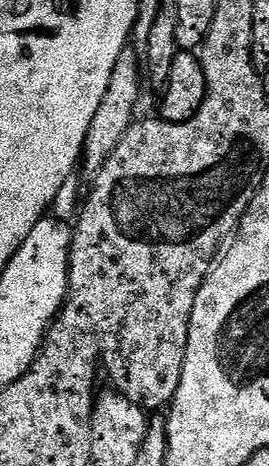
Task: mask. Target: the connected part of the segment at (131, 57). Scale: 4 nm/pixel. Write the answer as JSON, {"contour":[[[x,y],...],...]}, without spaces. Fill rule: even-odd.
{"contour":[[[127,47],[120,51],[120,59],[116,59],[116,68],[112,71],[112,80],[108,82],[108,91],[104,91],[104,100],[100,102],[100,107],[92,118],[92,127],[88,127],[88,135],[82,148],[81,164],[84,169],[86,165],[87,174],[97,173],[104,167],[104,163],[108,163],[108,157],[116,151],[116,147],[134,124],[134,112],[137,111],[138,100],[142,97],[142,81],[144,85],[144,65],[140,60],[139,50]]]}

